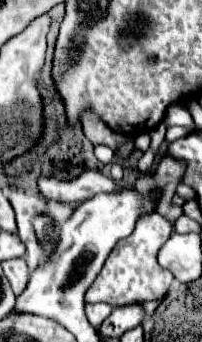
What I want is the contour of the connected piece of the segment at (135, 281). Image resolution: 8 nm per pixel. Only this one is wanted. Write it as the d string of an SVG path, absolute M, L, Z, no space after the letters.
M158 213L146 215L146 219L138 219L132 235L118 241L112 253L108 255L96 281L86 291L86 301L88 303L104 301L112 307L120 307L120 305L142 303L142 301L152 301L162 297L168 291L170 283L174 281L174 275L158 265L156 253L168 241L170 233L172 233L172 225Z

